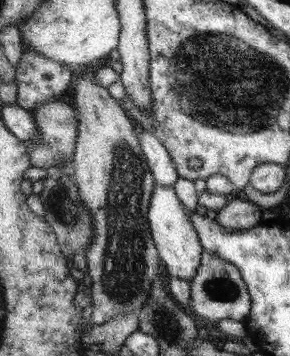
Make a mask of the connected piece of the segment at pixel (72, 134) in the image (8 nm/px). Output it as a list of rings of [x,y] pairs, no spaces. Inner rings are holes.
[[[55,99],[55,101],[45,101],[45,103],[37,105],[35,109],[29,109],[29,112],[33,112],[33,118],[35,118],[37,130],[39,130],[35,143],[27,143],[33,167],[47,169],[57,165],[57,162],[65,156],[67,156],[67,160],[74,161],[73,152],[75,152],[79,137],[79,117],[76,109],[69,103],[67,104],[66,100]]]

